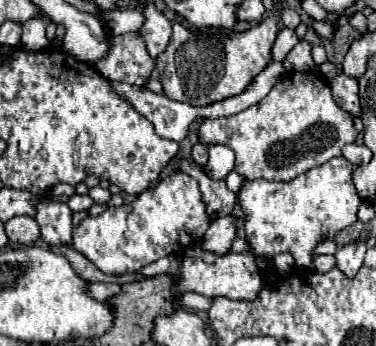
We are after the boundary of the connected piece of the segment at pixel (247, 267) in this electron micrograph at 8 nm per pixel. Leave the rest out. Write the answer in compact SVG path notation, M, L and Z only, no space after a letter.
M192 247L184 253L182 259L182 271L178 275L178 283L176 283L176 291L186 293L200 293L206 297L228 297L228 299L242 299L242 301L254 301L260 291L264 287L260 269L254 263L254 255L252 253L226 253L226 257L218 257L212 255L208 251L204 251L202 247Z

